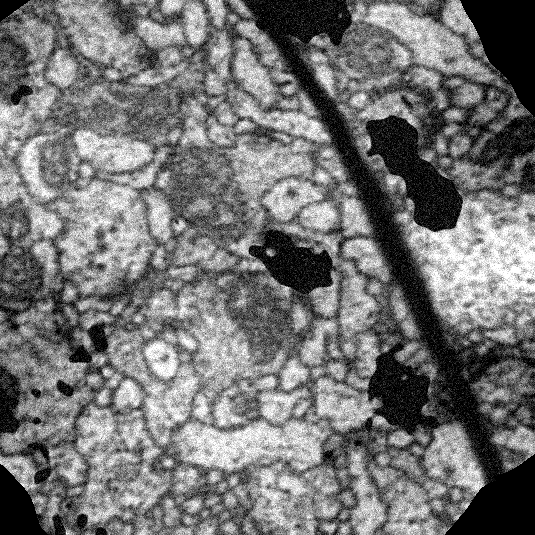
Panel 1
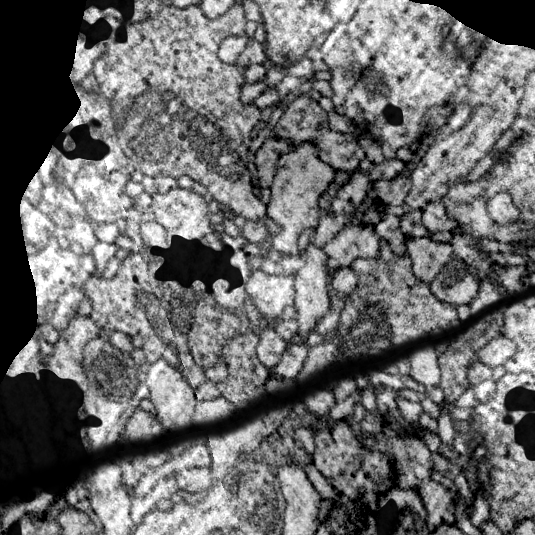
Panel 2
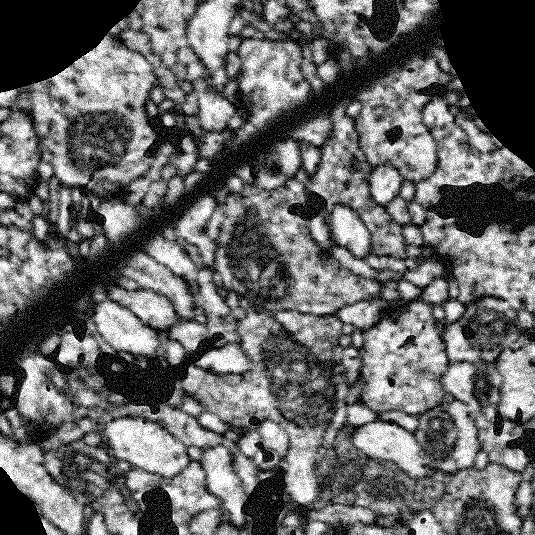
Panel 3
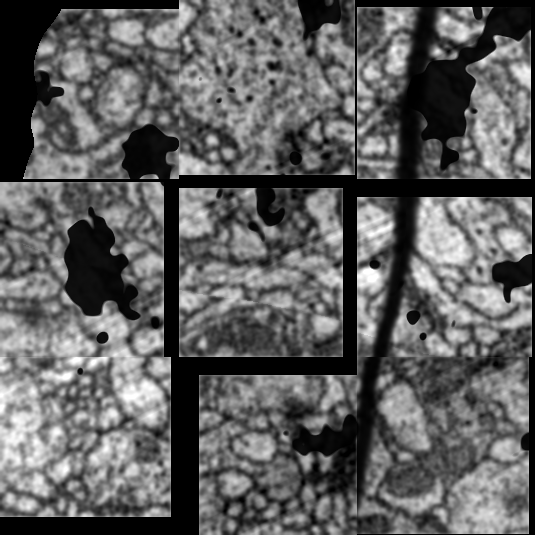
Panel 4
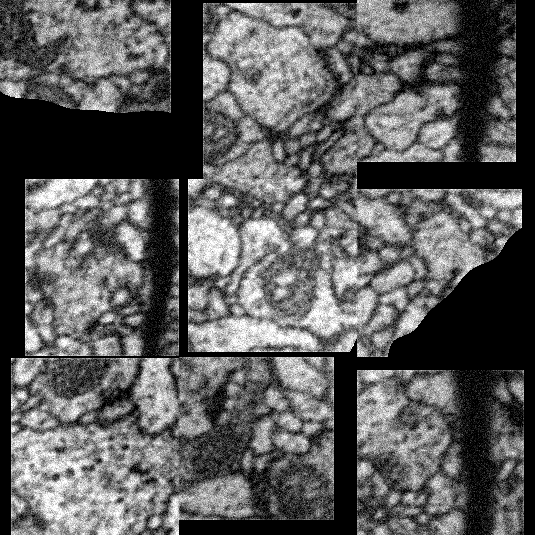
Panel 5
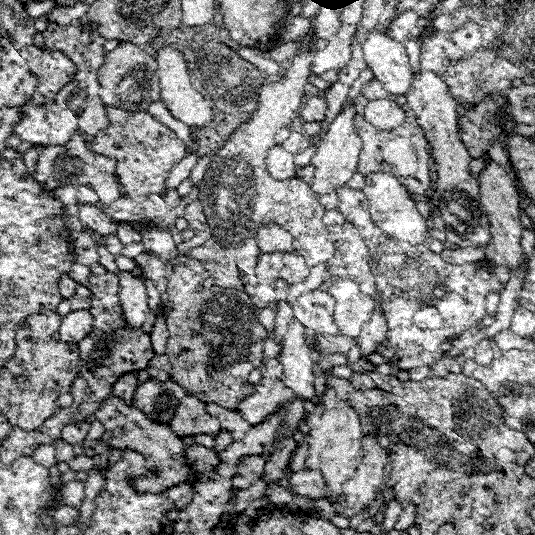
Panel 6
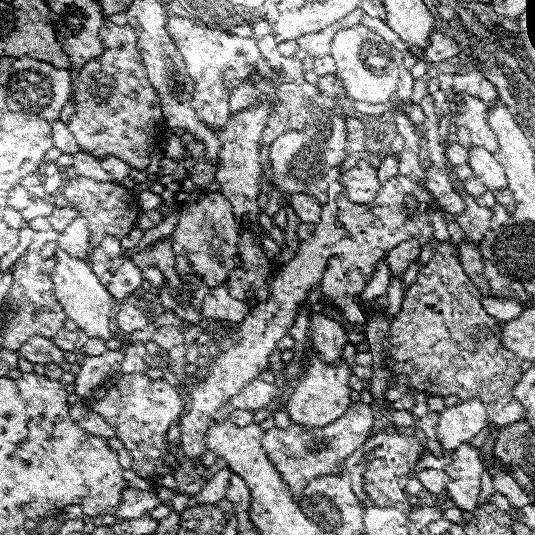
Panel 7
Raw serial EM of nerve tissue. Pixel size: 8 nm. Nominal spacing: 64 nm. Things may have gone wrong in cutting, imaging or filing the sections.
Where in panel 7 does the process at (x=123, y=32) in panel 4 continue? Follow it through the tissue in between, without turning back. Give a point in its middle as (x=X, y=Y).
(x=435, y=481)

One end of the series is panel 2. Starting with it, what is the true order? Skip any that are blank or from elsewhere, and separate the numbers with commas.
2, 6, 3, 1, 4, 5, 7

